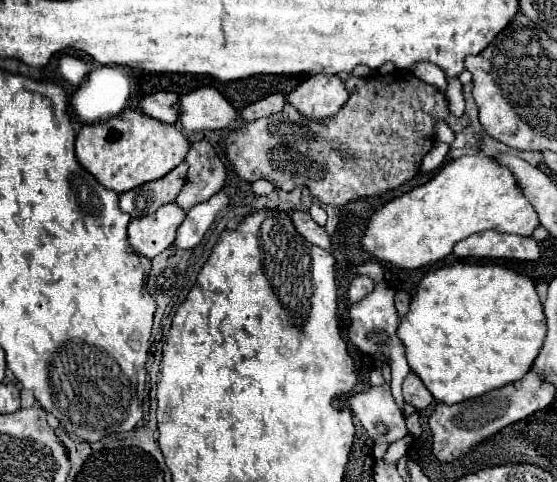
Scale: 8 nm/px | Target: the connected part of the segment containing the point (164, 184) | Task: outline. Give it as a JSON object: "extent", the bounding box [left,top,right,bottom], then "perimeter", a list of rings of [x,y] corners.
{"extent":[120,162,188,218],"perimeter":[[[180,162],[174,170],[170,170],[160,180],[142,184],[134,190],[120,194],[120,208],[132,218],[154,214],[160,206],[176,200],[178,192],[186,184],[186,170],[188,170],[188,164]]]}

